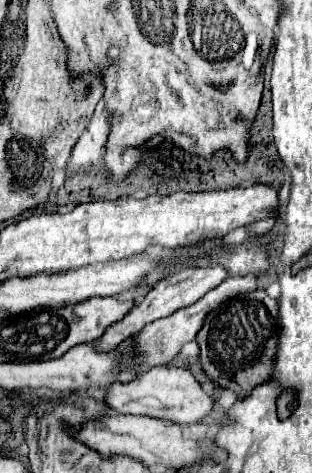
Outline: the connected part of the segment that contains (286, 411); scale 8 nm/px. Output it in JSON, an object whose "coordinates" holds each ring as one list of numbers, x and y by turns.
{"coordinates":[[282,393,280,395,280,399,278,399,278,409,280,409,280,417,288,417,290,415,290,411,294,409,294,405,296,405,296,397,292,395,292,393]]}

